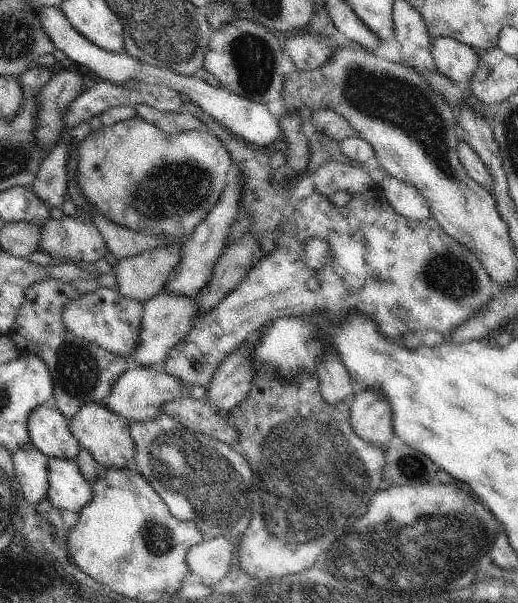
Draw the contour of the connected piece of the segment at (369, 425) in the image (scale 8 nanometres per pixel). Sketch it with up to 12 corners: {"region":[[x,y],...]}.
{"region":[[378,389],[356,391],[349,423],[388,445],[392,407]]}

